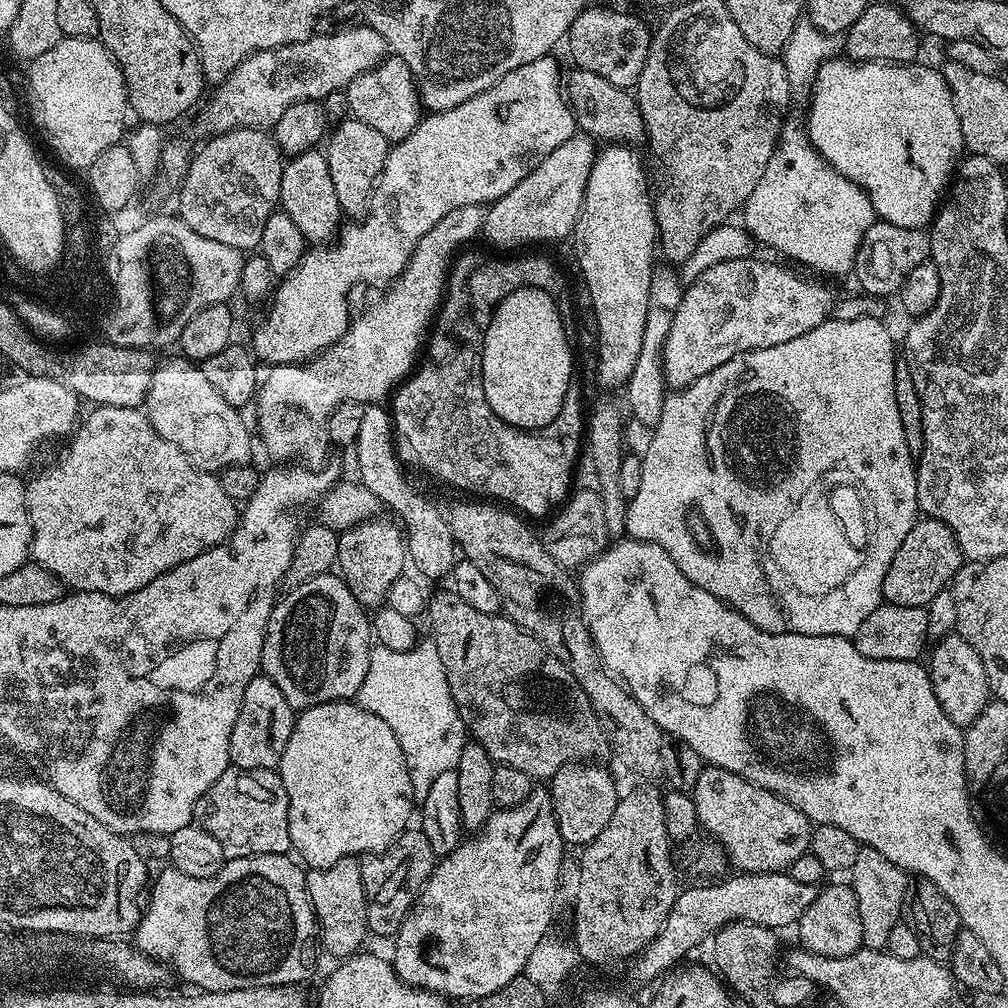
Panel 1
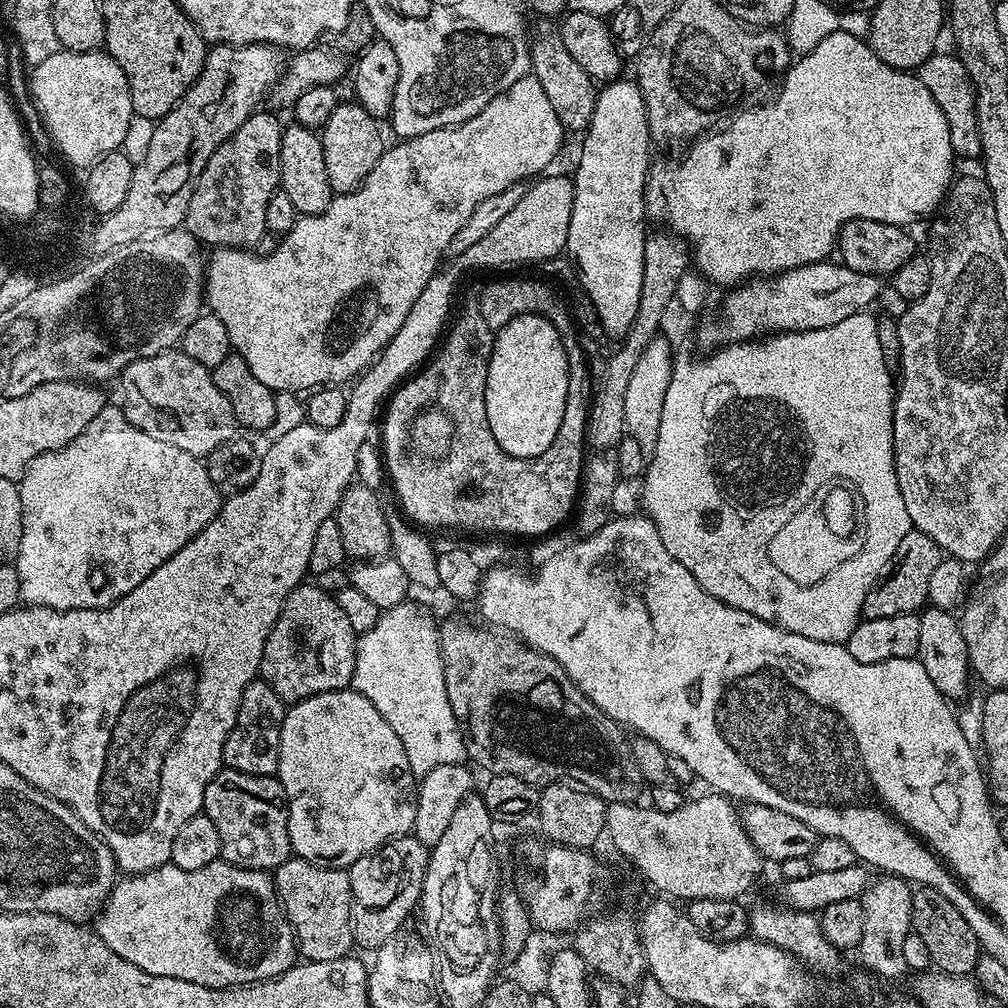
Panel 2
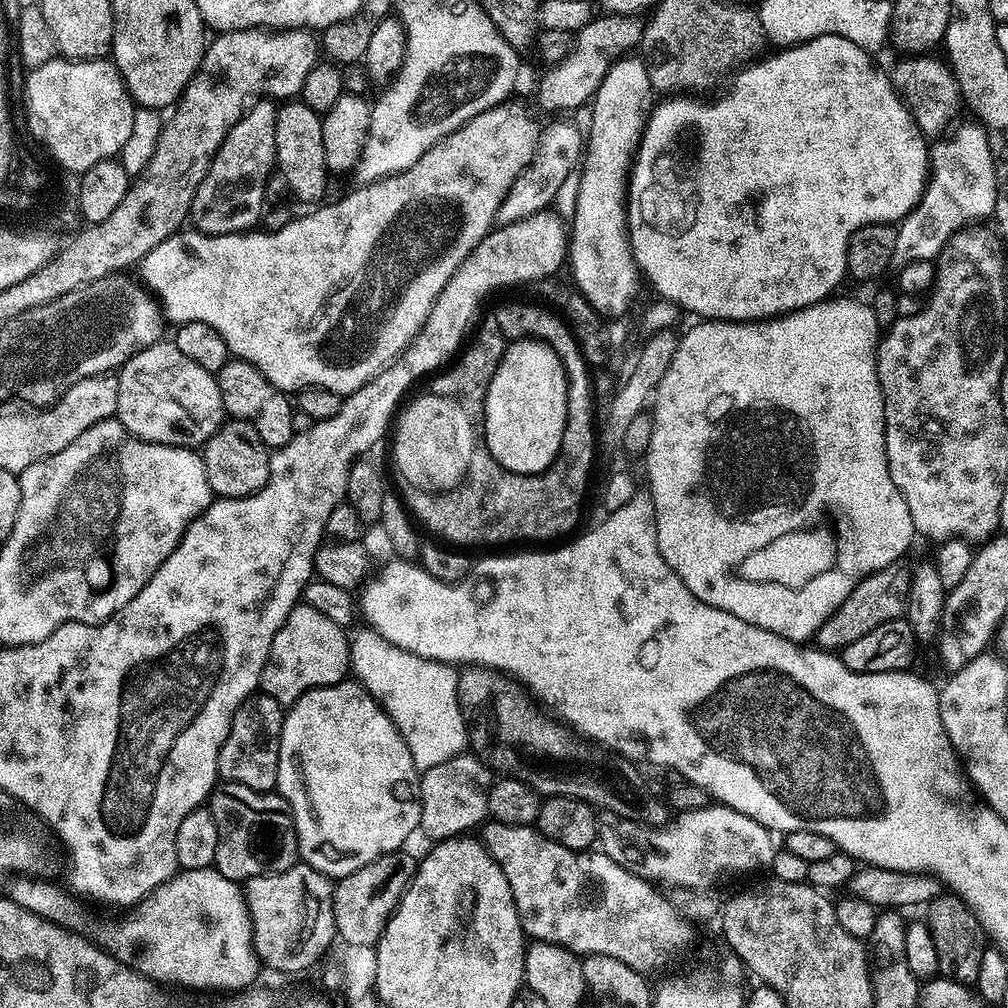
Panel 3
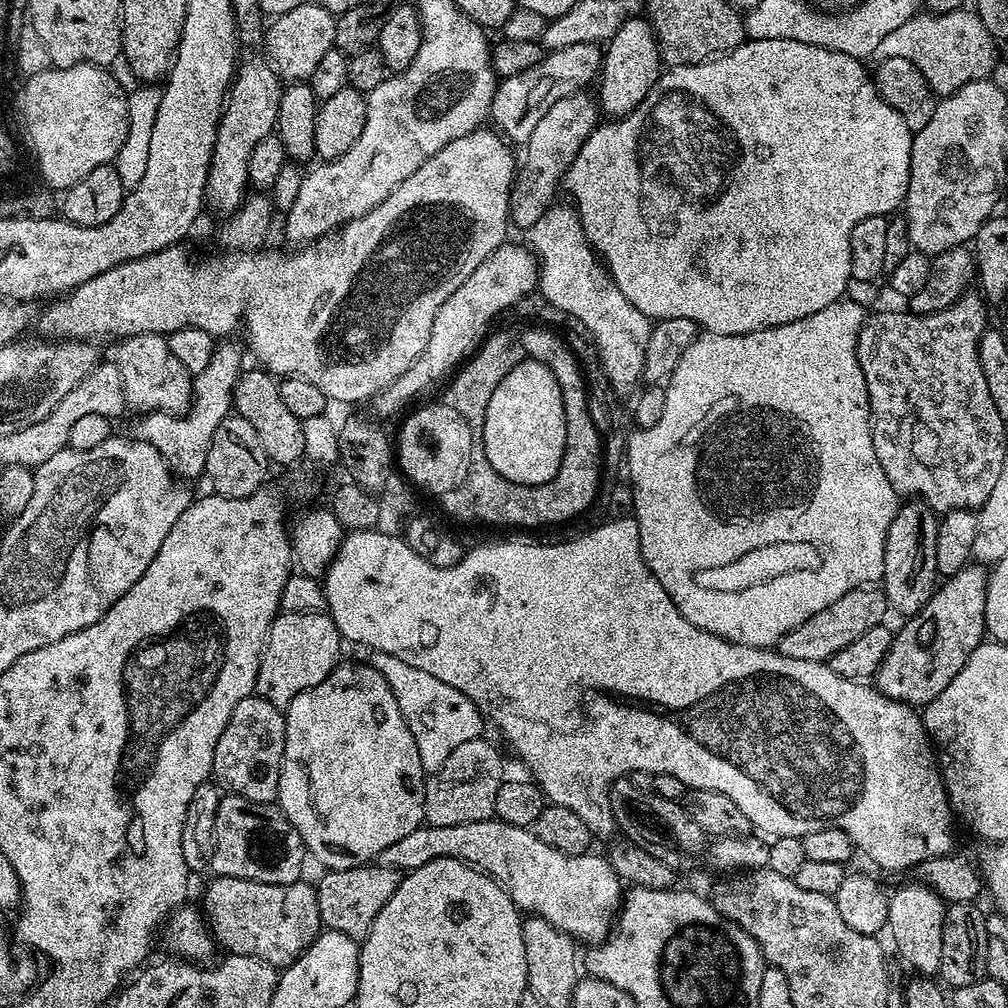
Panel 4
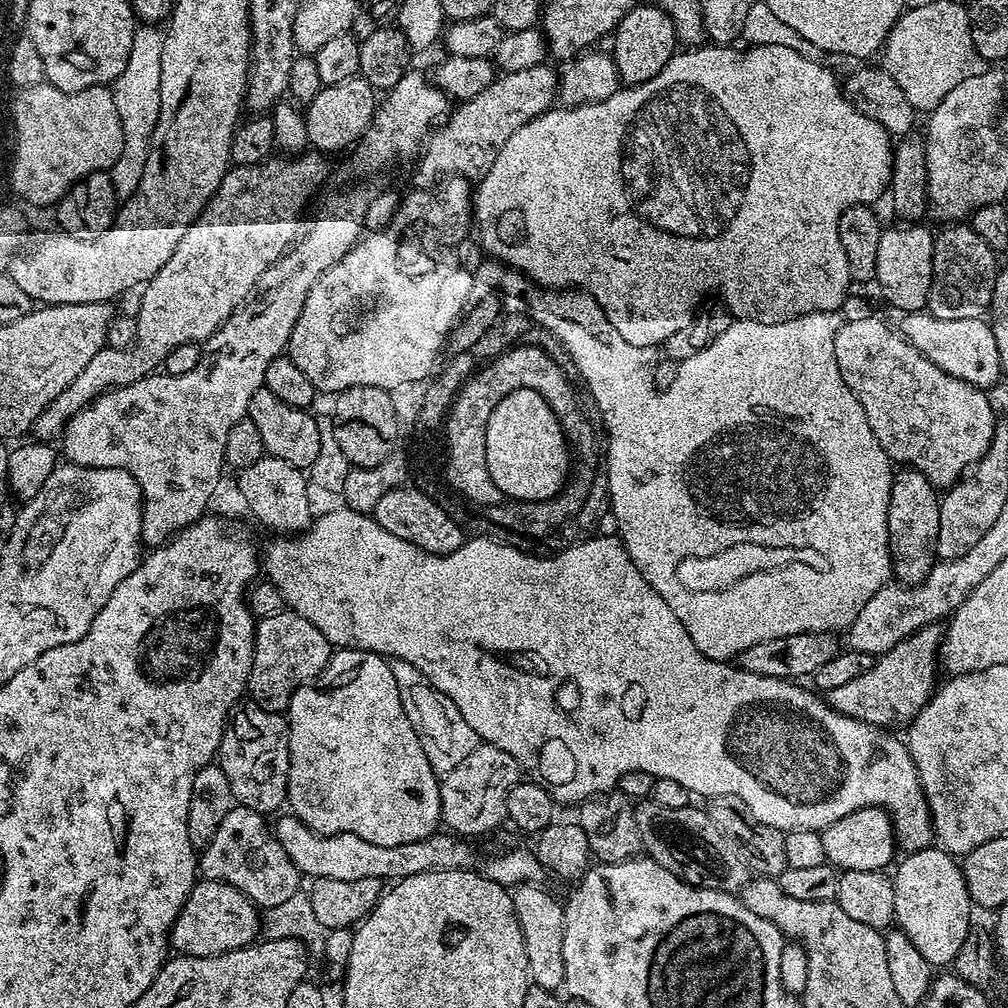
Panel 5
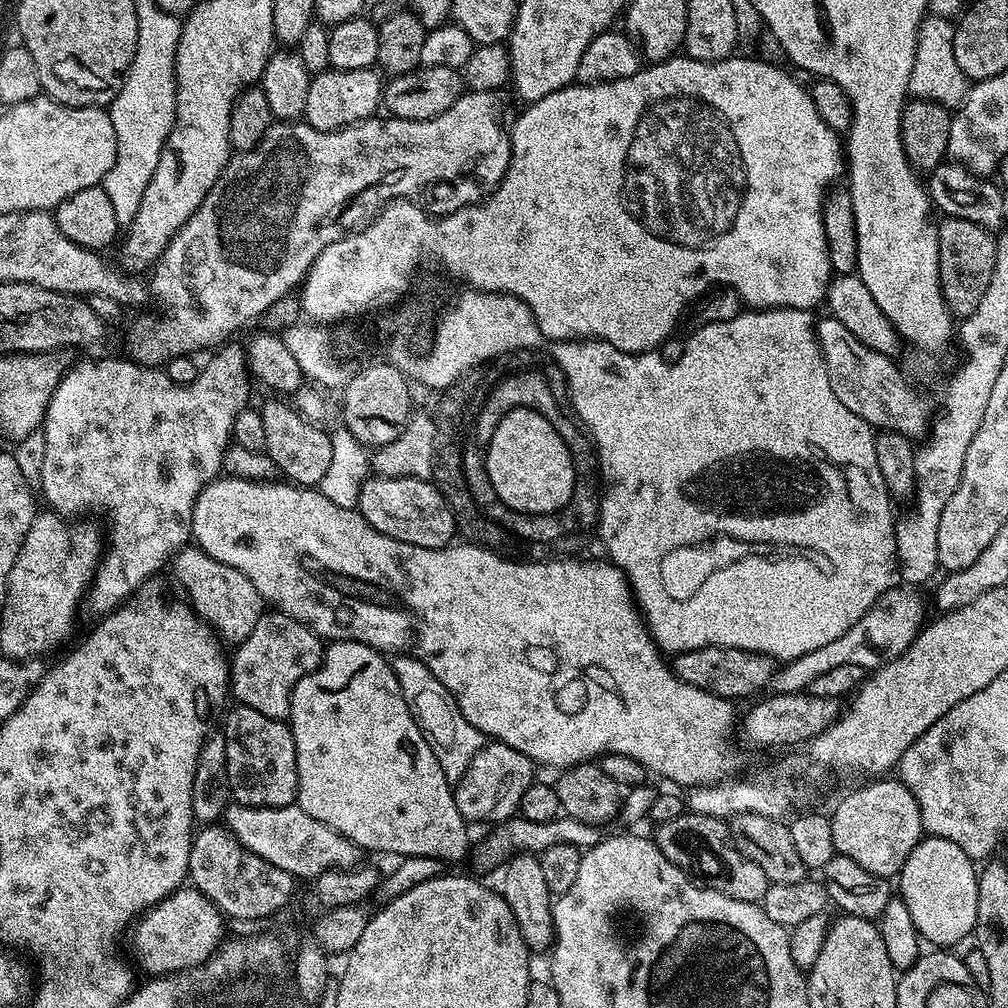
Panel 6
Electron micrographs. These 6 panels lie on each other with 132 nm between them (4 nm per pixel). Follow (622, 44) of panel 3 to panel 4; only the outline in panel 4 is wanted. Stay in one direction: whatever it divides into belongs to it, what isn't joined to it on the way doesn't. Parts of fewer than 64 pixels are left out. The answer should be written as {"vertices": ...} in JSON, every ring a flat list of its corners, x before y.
{"vertices":[[599,43,579,44,549,51,538,63,530,66,530,70,517,76,503,77,497,83,491,104,490,120,493,120,491,123,495,131,513,145,527,144,530,134,534,134,534,126,542,122,542,114,546,114,558,98,587,89,587,84,599,77,601,63,602,48]]}

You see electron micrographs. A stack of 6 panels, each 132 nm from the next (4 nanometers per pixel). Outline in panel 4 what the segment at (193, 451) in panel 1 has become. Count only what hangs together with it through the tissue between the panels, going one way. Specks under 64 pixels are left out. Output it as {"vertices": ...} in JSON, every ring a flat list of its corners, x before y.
{"vertices":[[161,333,134,335,119,341,114,363,122,374,124,403,140,414,166,412,171,415,187,413,192,405,193,377,182,362,170,352,167,339]]}

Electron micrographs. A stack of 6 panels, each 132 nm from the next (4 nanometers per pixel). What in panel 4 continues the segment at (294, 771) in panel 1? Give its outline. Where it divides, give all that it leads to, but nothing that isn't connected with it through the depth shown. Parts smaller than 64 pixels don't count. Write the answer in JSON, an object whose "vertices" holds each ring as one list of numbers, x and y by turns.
{"vertices":[[337,663,330,675,318,686,310,690,302,690,291,700,284,718,284,757,280,767,280,781,278,782,278,806,284,812,284,817,295,826,298,834,304,839,305,849,312,852,328,870,343,870,363,865,371,858,379,857,386,846,398,842,398,838,406,838,406,834,425,823,424,790,426,787,426,773,422,762,418,758,418,746,414,742,414,734,410,734,410,726,406,726,406,718,402,718,402,710,398,710,398,702,382,674,371,663,344,664]]}

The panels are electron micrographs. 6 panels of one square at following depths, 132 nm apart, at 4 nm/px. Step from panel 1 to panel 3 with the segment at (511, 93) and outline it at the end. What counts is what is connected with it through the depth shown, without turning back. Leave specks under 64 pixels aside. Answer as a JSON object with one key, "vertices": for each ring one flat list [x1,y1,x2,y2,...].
{"vertices":[[512,103,496,104,482,114,470,118,461,128,454,130,449,136,443,136,437,144,432,144,430,150,426,150,426,154,422,154,418,162,414,162,414,166,395,172,392,176,383,176,381,180,365,183,360,186,364,188,354,189,349,196,344,196,333,204,321,203,305,211,308,212,305,216,297,215,277,232,249,230,244,233,226,233,224,236,205,236,197,230,175,232,170,238,158,242,158,246,154,246,154,250,150,250,150,254,146,254,140,261,139,279,154,293,159,307,171,323,173,320,173,325,206,322,214,326,214,330,222,334,229,353,235,359,250,362,250,366,257,368,281,392,296,394,301,388,325,388,334,390,342,398,349,396,351,392,366,386,368,380,388,367,419,334,438,294,442,294,446,282,450,282,454,270,462,266,474,246,478,246,478,242,482,242,482,238,486,238,492,231,498,206,502,206,510,186,531,162,542,128,541,125,536,125,536,120,528,113,526,105]]}

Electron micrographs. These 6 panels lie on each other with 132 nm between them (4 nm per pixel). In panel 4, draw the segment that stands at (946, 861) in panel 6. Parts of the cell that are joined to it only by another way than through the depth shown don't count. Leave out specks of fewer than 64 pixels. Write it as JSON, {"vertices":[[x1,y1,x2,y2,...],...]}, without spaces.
{"vertices":[[900,888,888,898,887,935,892,935,896,943,896,952,909,964,913,973,935,977,942,962,942,922,944,921,945,903,930,888]]}

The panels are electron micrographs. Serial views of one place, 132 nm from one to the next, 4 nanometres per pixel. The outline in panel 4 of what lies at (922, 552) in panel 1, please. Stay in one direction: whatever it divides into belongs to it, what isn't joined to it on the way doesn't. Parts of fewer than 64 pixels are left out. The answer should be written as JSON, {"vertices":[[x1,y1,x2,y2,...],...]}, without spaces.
{"vertices":[[863,586,844,593,838,602,831,602,826,610,819,610,816,614,807,618,794,630,786,633,774,645,775,651,782,653,786,658,798,658,810,662,826,662,838,650,850,646,866,630,874,630,885,623,884,615,889,615,888,599,883,591,876,586]]}

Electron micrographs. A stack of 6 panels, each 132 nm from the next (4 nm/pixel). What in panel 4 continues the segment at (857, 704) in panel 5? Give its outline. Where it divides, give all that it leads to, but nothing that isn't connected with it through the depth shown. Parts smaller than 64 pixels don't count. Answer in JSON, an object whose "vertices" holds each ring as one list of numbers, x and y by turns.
{"vertices":[[980,566,966,567,958,574,947,577,933,592,932,597,924,603,922,611,907,617,903,621,904,625,900,629,898,627,895,629,890,650,886,658,882,658,882,666,874,677,874,687,877,692,903,704,923,706,934,702,934,698,938,698,938,694,942,694,946,686,950,686,954,674,962,670,966,658,970,658,970,654,985,639,984,611,988,577,989,573]]}

